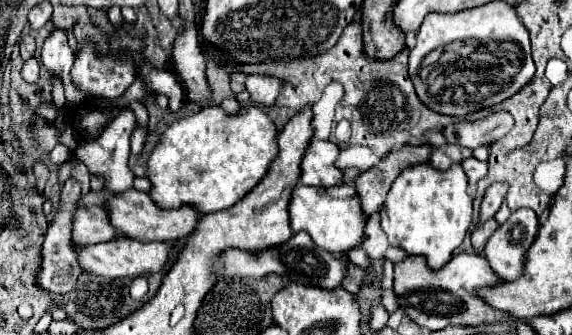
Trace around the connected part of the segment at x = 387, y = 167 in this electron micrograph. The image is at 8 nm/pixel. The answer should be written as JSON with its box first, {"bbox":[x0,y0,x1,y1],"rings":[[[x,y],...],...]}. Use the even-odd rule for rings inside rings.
{"bbox":[355,144,433,216],"rings":[[[405,144],[399,150],[389,152],[377,166],[363,172],[355,180],[355,188],[361,198],[365,214],[369,216],[383,206],[391,184],[395,182],[395,178],[401,174],[403,168],[419,164],[419,162],[429,162],[431,150],[433,148],[429,144],[417,144],[417,146]]]}

